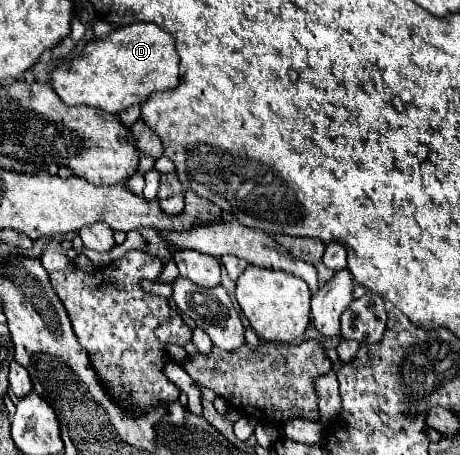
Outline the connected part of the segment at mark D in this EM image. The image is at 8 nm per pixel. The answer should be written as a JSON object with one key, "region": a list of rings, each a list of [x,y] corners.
{"region":[[[138,22],[138,24],[116,28],[104,38],[90,40],[84,48],[84,54],[74,58],[72,64],[62,64],[52,70],[50,82],[52,82],[54,92],[60,96],[60,100],[66,106],[88,104],[94,108],[102,108],[108,114],[120,114],[122,110],[128,110],[134,104],[142,104],[152,92],[174,88],[178,84],[178,60],[180,58],[174,48],[174,38],[170,34],[156,28],[154,24]]]}

